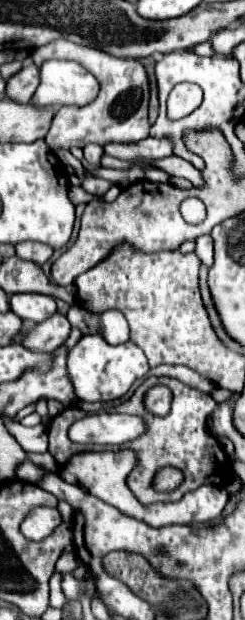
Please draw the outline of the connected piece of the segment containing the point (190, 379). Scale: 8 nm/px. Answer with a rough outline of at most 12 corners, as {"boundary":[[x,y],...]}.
{"boundary":[[161,365],[149,375],[173,377],[185,385],[211,393],[209,383],[197,371],[181,365]]}

